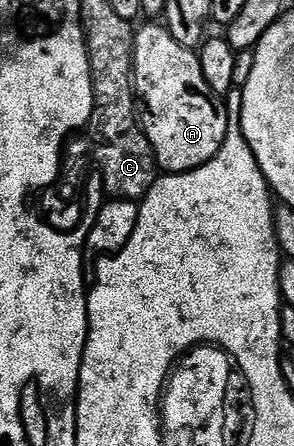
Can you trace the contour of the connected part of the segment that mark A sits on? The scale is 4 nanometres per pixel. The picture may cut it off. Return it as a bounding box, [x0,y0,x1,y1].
[132,21,230,175]

